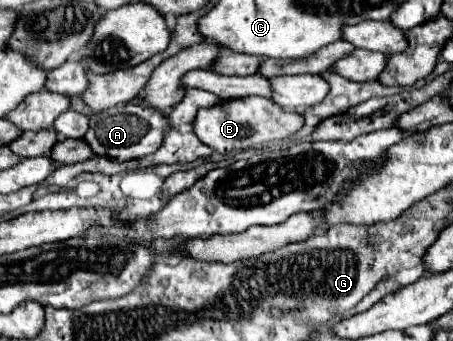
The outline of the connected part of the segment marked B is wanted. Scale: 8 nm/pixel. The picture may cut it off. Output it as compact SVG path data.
M246 96L242 100L224 100L214 108L200 110L194 120L196 136L218 150L220 154L228 154L232 150L248 150L254 146L262 146L270 140L284 140L294 136L304 126L304 116L296 110L284 110L272 100L262 96Z

